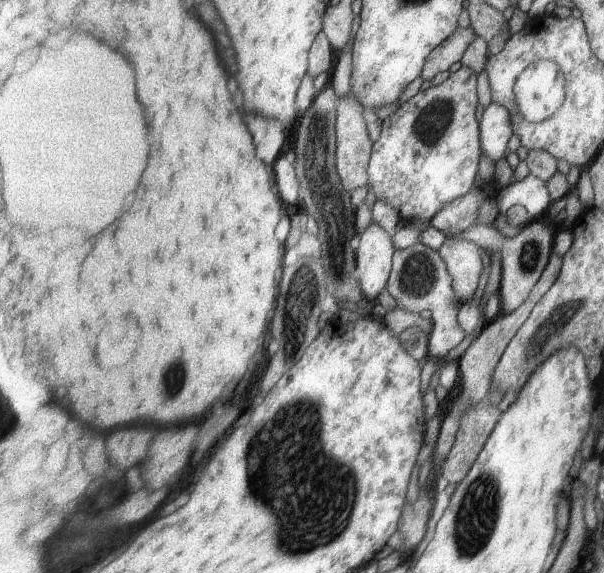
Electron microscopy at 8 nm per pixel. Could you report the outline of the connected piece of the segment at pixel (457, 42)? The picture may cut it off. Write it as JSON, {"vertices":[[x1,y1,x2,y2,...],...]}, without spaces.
{"vertices":[[472,26,459,27,449,38,438,44,426,60,422,72,424,80,431,80,437,74,441,74,443,70,449,70,455,62,461,62,463,55,477,37,478,34]]}

